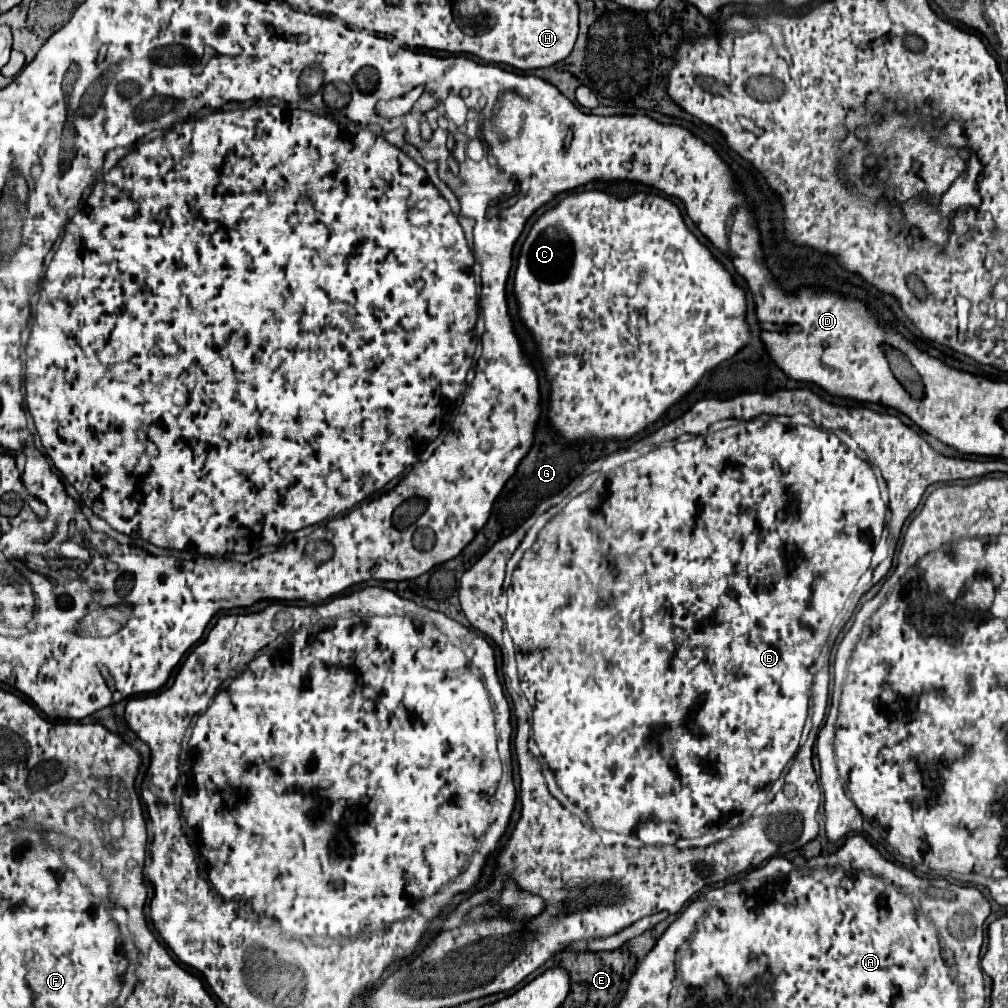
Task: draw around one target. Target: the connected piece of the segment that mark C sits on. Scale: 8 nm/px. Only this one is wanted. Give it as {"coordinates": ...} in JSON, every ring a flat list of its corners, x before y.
{"coordinates":[[582,192,566,196,556,208,548,210,538,222,532,226,528,238,522,244,518,268,514,276,514,292,518,296,518,314,522,322,532,332,538,352,546,370,546,378,552,386,550,400,550,426,554,432,564,436,566,440,578,440,586,436,594,438,630,438,642,432,646,426,656,422,670,406,674,406,682,396,712,368,720,362,732,358,748,340,748,326,744,320,746,314,746,298,744,290,738,288,732,276,724,270,720,262,716,262,706,246,698,242,698,238,684,226,680,210,658,194,636,192,634,196,620,198,610,192]]}

